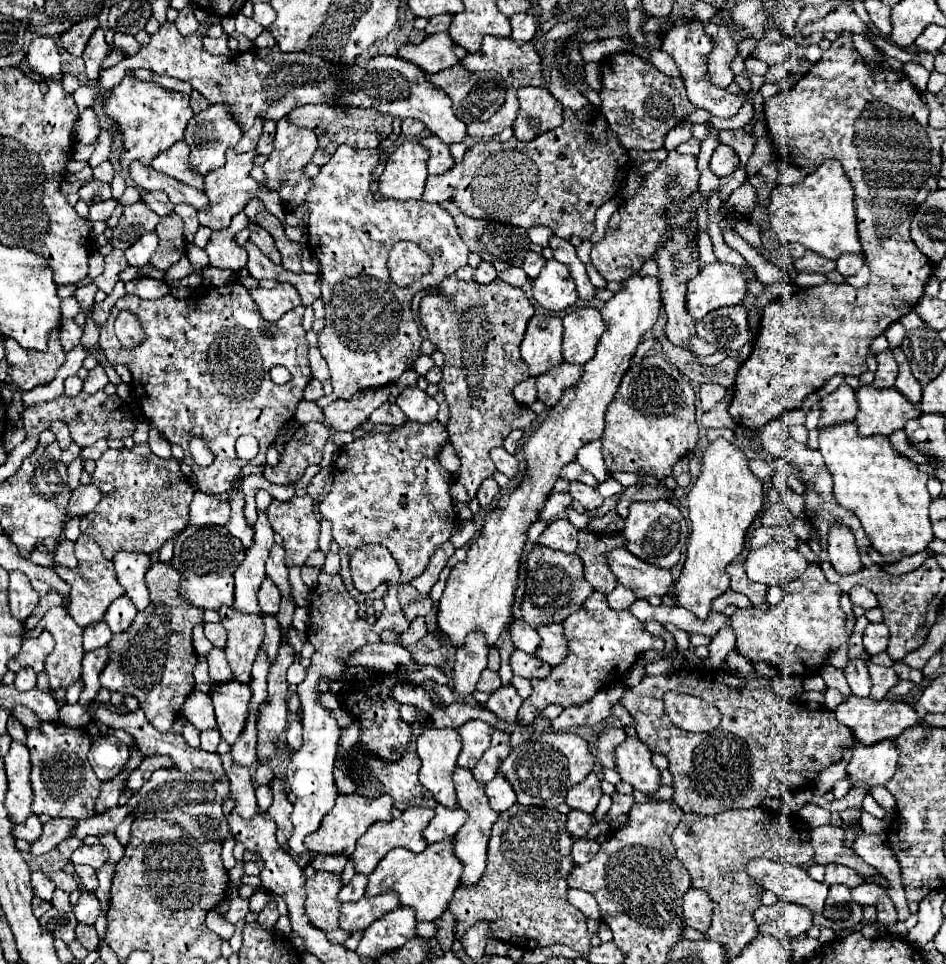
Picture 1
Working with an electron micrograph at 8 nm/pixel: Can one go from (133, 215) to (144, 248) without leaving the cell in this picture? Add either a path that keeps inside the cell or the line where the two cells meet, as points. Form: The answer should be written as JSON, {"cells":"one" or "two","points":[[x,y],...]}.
{"cells":"two","points":[[124,252],[130,246],[132,246],[132,244],[135,244],[144,234],[152,233],[153,231],[155,231]]}

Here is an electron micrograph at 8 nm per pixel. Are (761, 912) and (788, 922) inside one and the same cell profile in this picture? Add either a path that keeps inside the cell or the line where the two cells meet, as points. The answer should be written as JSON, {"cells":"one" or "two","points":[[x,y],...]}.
{"cells":"two","points":[[759,925],[766,925],[768,922],[771,922],[772,920],[777,920],[781,916],[781,911],[783,911],[784,904]]}

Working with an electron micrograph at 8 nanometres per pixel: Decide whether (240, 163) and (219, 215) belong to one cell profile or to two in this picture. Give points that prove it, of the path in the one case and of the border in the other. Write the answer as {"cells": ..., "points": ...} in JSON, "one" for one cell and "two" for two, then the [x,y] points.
{"cells":"one","points":[[230,189]]}

